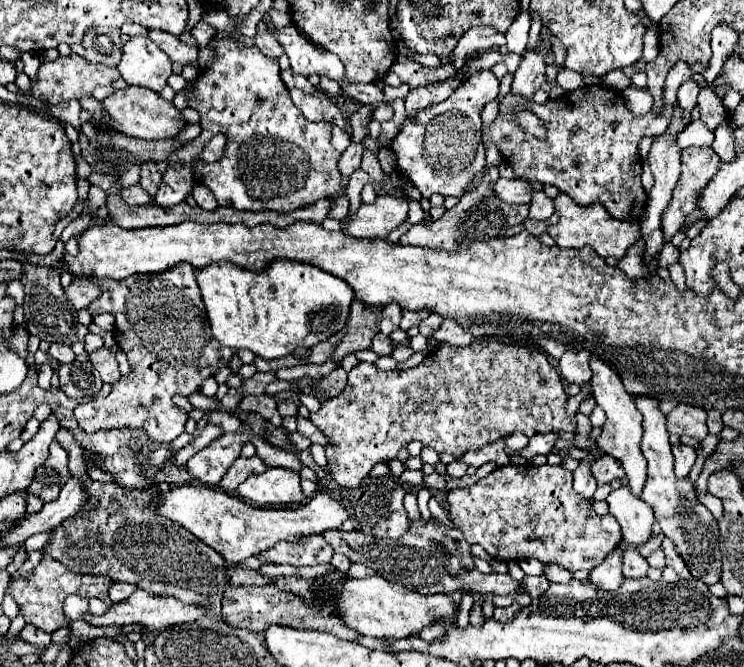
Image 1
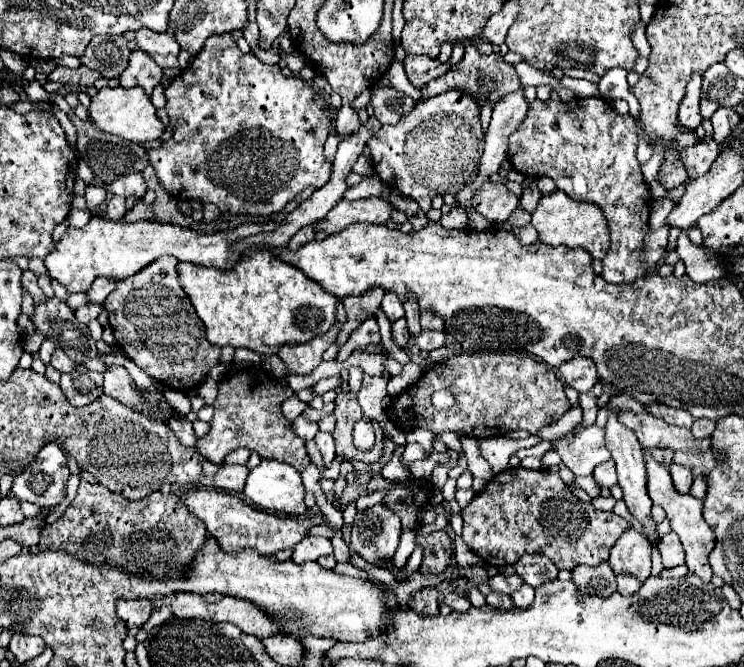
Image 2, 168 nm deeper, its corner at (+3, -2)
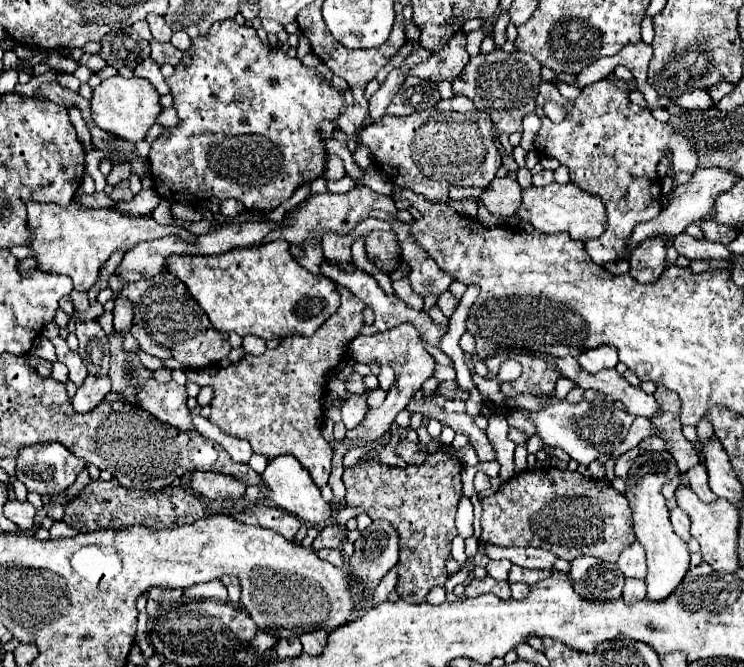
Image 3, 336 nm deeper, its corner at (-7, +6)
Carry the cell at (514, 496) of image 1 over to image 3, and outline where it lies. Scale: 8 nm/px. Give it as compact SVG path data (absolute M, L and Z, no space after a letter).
M540 468L516 474L502 484L498 492L482 500L482 542L496 546L536 546L550 550L558 558L574 560L578 556L596 556L604 562L616 562L620 552L636 540L632 512L626 496L616 492L608 480L584 478L580 472L560 468Z

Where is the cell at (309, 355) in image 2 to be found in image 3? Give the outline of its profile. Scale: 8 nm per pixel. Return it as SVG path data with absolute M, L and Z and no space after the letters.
M338 288L338 296L338 310L314 336L288 336L276 350L266 350L260 356L246 354L240 362L218 368L214 374L204 370L186 372L190 382L214 388L214 398L210 402L212 424L218 424L218 428L230 436L248 440L252 450L268 460L280 454L296 456L318 486L328 484L332 462L332 446L320 434L326 380L348 356L350 340L364 328L364 302L346 288Z

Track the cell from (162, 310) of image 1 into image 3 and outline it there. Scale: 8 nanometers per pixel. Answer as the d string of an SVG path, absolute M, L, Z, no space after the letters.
M160 272L150 280L126 284L120 294L134 302L134 324L144 326L156 344L166 348L170 346L174 358L188 364L190 368L214 366L230 354L228 336L214 330L206 312L192 300L184 284L170 272Z

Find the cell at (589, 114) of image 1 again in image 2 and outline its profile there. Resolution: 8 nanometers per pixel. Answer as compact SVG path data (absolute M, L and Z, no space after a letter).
M572 98L570 102L540 102L534 100L528 108L526 118L520 128L508 140L508 162L512 168L524 176L548 176L554 180L556 188L566 192L572 200L594 202L602 208L610 226L610 250L604 264L604 280L610 284L632 284L634 280L648 274L646 264L642 264L642 240L648 232L648 214L652 204L652 194L640 174L640 164L636 160L638 144L638 124L630 114L620 116L602 98Z

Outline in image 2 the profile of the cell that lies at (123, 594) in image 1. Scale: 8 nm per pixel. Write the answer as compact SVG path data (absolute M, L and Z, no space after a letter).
M118 600L116 612L128 626L140 628L150 618L152 602L150 600Z

